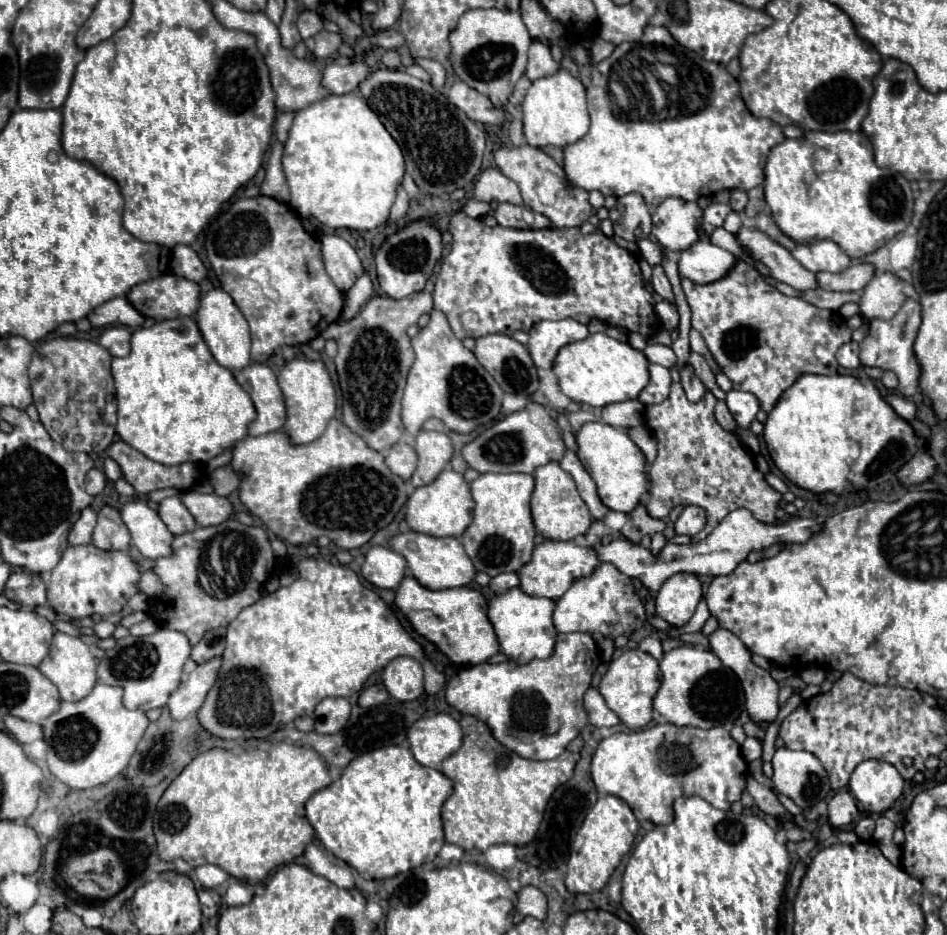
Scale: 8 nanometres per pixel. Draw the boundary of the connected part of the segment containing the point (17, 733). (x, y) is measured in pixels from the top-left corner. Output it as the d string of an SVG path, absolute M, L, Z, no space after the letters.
M5 716L5 726L7 730L21 742L35 742L39 738L43 738L43 728L41 724L33 724L33 722L25 722L21 718L15 716Z

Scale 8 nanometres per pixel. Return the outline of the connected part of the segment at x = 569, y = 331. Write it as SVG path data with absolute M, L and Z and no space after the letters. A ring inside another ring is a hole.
M563 318L557 322L537 322L529 330L529 354L535 362L537 368L551 370L555 364L555 358L559 350L571 342L585 340L589 336L587 326L573 320L573 318Z

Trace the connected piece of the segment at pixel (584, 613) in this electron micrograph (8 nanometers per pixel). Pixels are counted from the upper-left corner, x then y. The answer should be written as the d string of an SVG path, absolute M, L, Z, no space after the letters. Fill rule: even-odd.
M599 564L587 578L579 578L559 600L553 614L557 632L601 632L605 638L631 636L647 622L645 606L637 596L631 578L619 572L613 564Z

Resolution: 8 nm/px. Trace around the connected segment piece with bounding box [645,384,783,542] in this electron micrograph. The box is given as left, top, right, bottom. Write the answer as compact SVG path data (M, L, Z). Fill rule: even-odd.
M673 384L671 394L667 400L663 400L661 404L655 406L647 406L647 414L645 414L645 422L649 426L649 430L655 434L657 438L657 448L659 448L659 456L655 458L655 462L649 466L649 504L647 510L653 518L667 518L669 512L675 506L681 504L697 504L701 508L707 510L707 524L701 530L699 536L695 536L693 542L703 540L711 534L711 530L735 508L747 508L753 512L753 516L761 522L775 522L775 512L777 512L777 504L783 498L775 488L771 488L765 480L765 476L757 470L751 454L743 448L743 444L739 442L739 438L721 428L719 422L715 420L715 404L717 398L707 390L703 400L691 404L685 396L685 390L679 384Z

